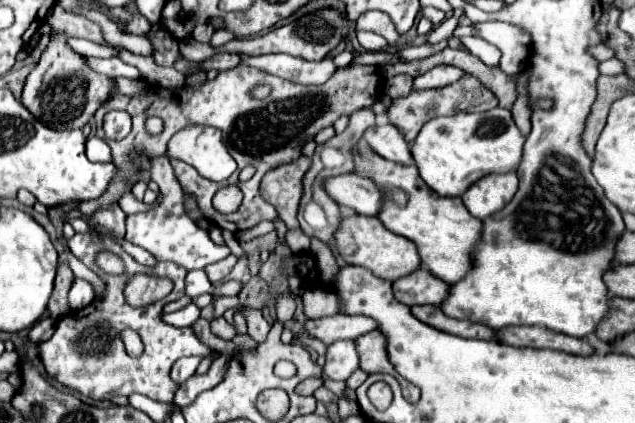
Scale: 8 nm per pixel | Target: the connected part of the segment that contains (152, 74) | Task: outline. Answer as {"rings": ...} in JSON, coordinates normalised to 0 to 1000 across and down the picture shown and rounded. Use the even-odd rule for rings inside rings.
{"rings":[[[189,118],[189,137],[198,147],[198,151],[208,151],[214,156],[224,180],[230,184],[233,199],[239,203],[255,203],[255,208],[277,208],[283,199],[290,199],[290,180],[274,165],[274,161],[258,161],[258,156],[249,156],[239,132],[214,132],[208,123],[198,123],[198,118]]]}

